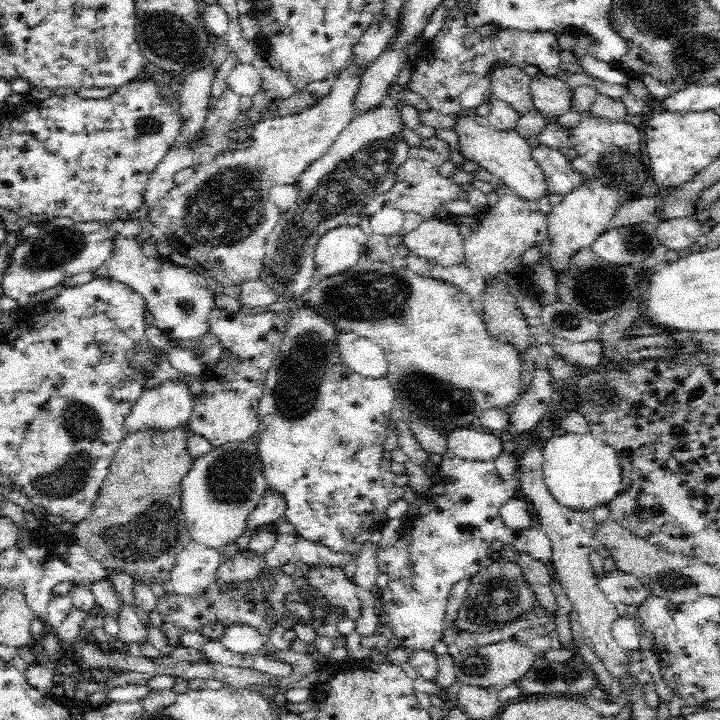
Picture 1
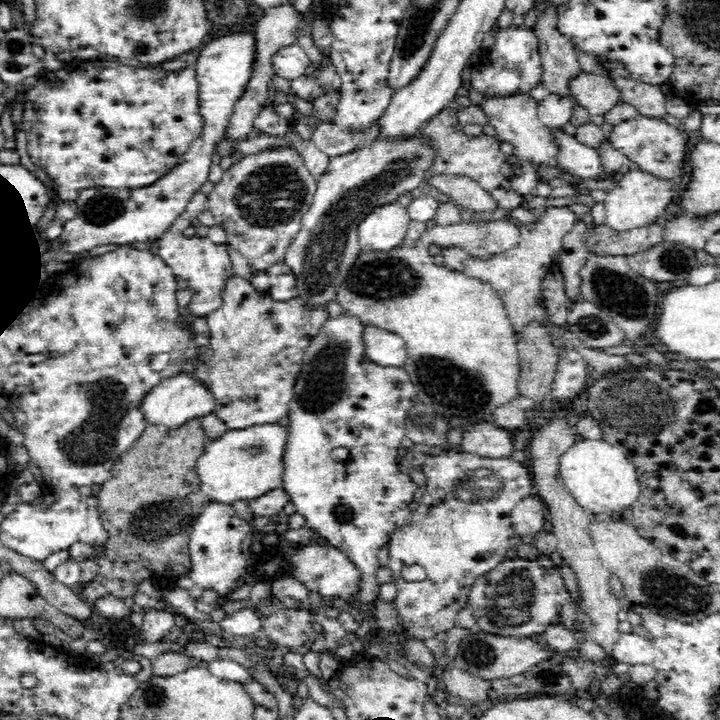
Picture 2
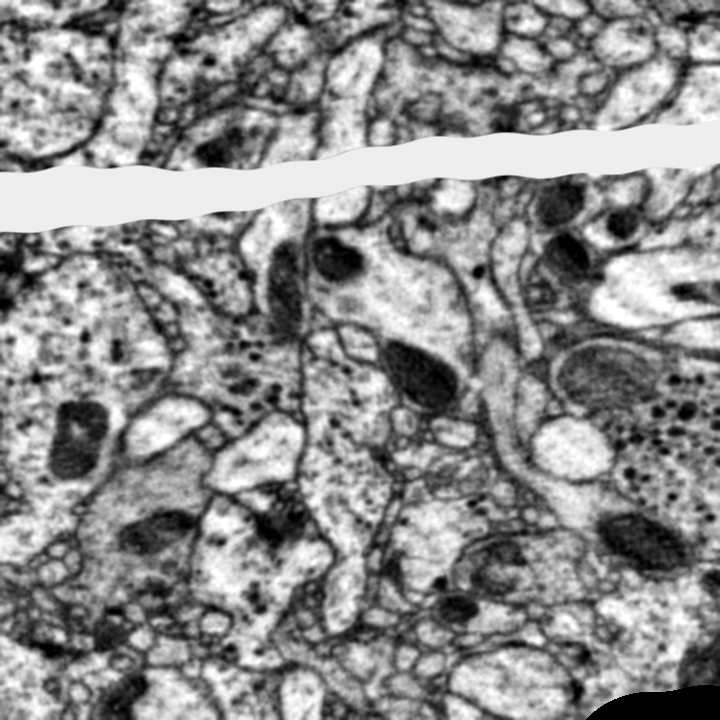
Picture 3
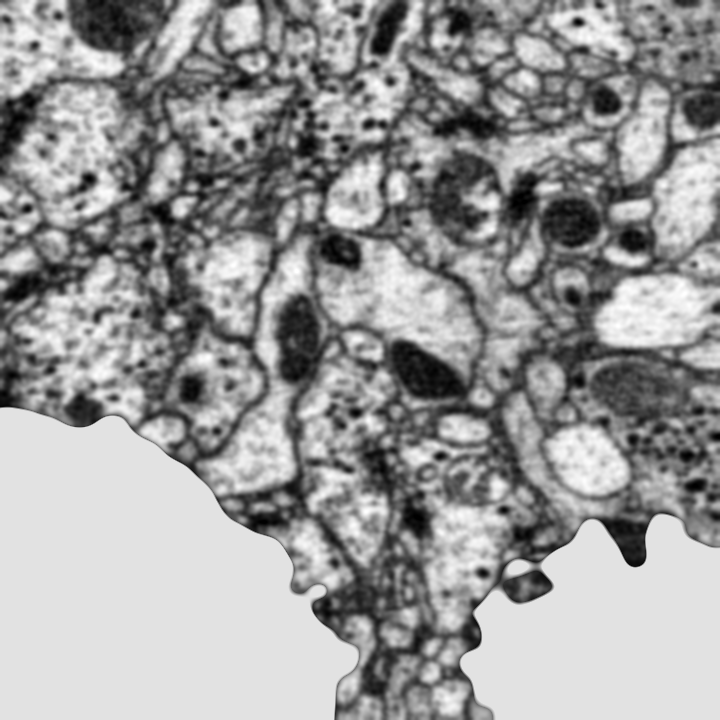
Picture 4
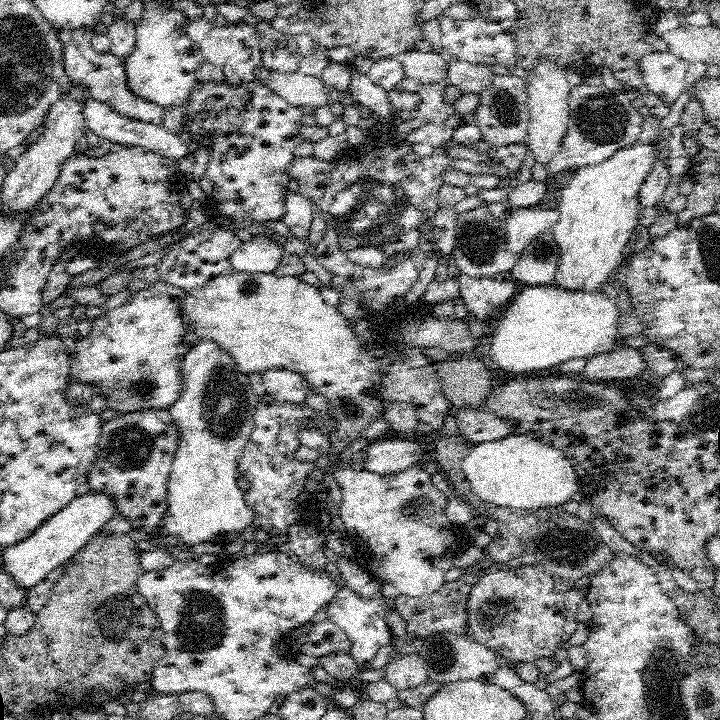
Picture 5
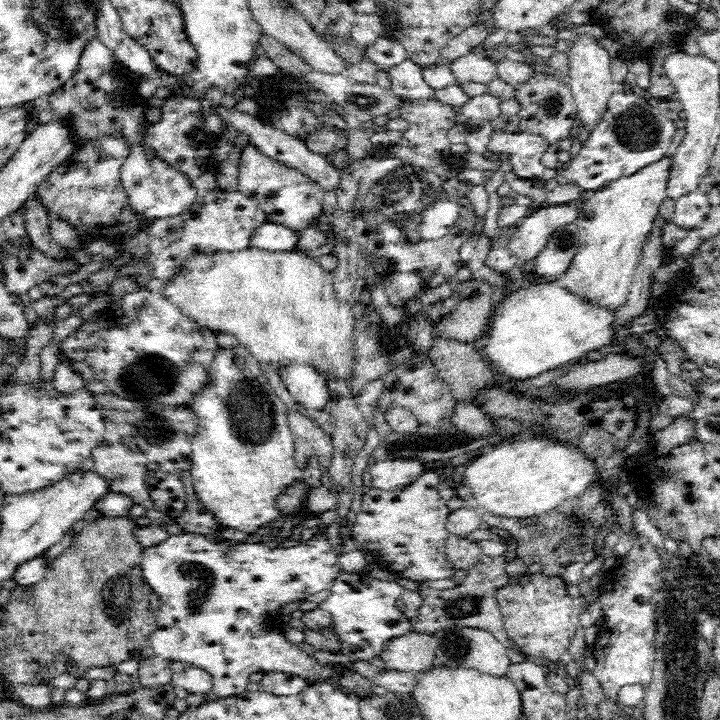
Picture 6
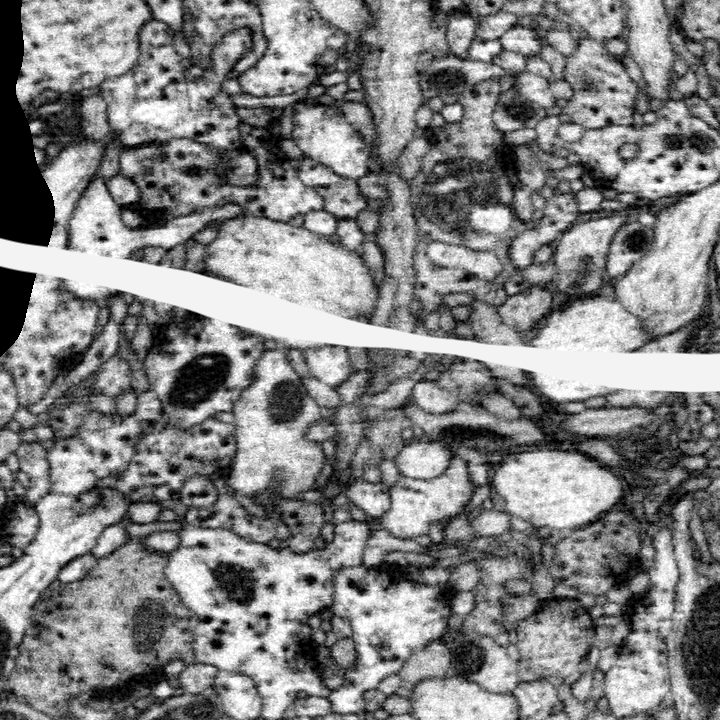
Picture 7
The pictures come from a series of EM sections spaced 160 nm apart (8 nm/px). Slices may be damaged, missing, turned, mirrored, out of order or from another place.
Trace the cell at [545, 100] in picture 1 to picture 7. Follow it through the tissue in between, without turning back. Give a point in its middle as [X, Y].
[525, 41]

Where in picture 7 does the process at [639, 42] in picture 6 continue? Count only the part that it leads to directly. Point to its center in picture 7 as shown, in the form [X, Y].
[705, 16]

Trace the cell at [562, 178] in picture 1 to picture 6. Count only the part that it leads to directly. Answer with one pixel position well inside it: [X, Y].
[407, 78]

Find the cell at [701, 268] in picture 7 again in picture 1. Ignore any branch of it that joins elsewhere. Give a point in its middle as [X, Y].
[682, 145]

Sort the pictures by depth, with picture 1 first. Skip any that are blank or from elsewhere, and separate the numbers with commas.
1, 2, 3, 4, 5, 6, 7

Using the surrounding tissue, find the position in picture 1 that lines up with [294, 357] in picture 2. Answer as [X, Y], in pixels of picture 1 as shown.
[262, 376]

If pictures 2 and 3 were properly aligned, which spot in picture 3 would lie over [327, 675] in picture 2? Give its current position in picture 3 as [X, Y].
[308, 660]

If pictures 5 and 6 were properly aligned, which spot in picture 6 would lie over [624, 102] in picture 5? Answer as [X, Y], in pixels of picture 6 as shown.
[667, 108]

